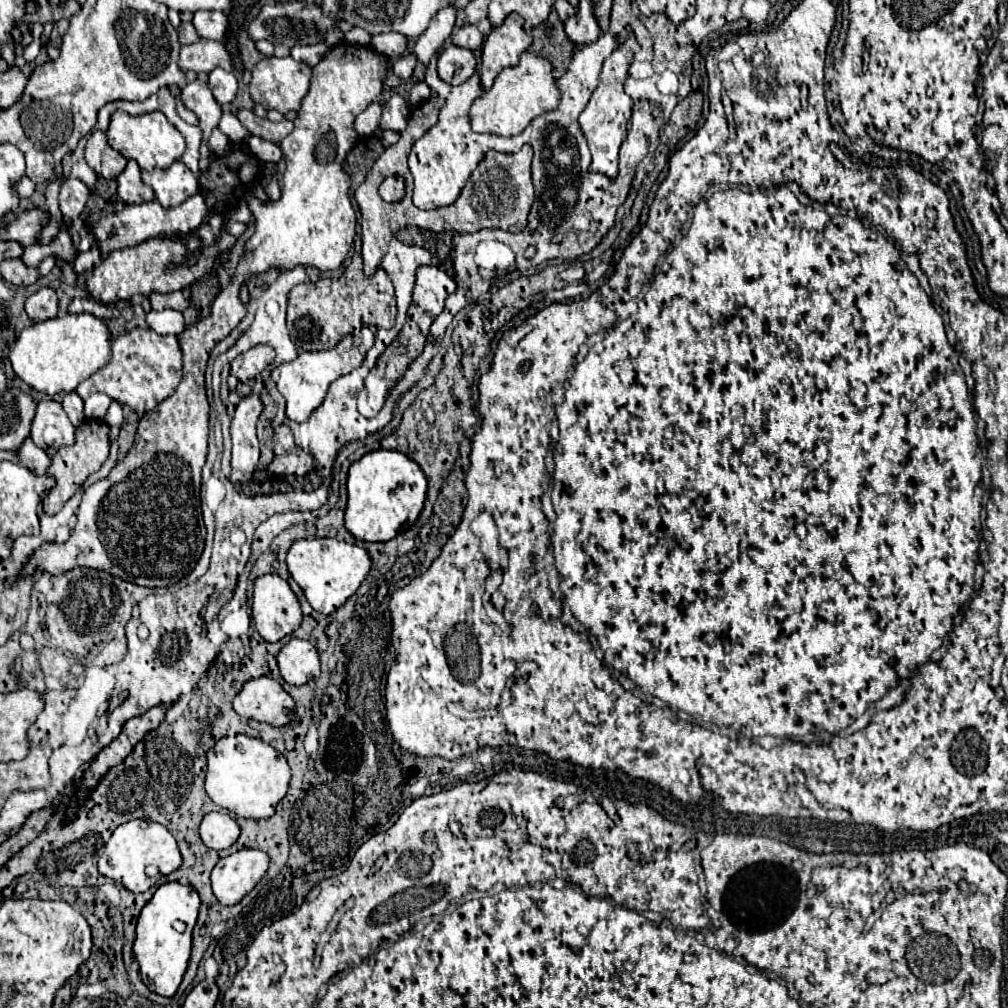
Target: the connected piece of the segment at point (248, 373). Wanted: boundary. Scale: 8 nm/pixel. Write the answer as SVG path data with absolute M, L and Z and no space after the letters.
M256 345L254 349L248 349L246 353L240 353L232 361L232 375L236 375L240 381L248 381L256 377L262 369L266 369L276 359L276 351L268 345Z

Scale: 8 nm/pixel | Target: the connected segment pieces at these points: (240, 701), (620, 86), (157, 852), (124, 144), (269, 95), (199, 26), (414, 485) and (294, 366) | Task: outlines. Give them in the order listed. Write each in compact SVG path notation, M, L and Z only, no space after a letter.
M250 679L234 697L234 711L244 719L268 723L272 727L286 727L294 721L294 699L284 687L270 679Z
M630 31L628 41L618 47L606 61L602 67L602 75L600 75L600 85L594 91L590 103L586 105L586 109L580 113L580 129L588 141L590 153L592 153L592 165L590 169L594 173L602 173L608 179L614 179L618 173L618 149L622 139L626 137L626 125L630 119L630 111L632 111L632 99L624 93L624 81L628 77L628 65L634 57L634 49L638 49L636 37Z
M134 819L128 823L122 823L112 833L100 861L98 871L118 883L122 883L126 889L134 893L148 891L160 877L170 875L182 865L182 855L178 849L178 843L174 835L160 823L146 821L146 819Z
M116 109L112 113L110 127L108 127L106 135L108 135L108 141L114 149L118 149L128 159L138 161L138 165L146 171L152 171L156 167L168 169L176 159L182 157L182 153L186 149L184 137L166 119L166 115L162 111L152 111L152 113L144 113L144 115L130 115L130 113Z
M264 57L262 61L256 63L252 71L252 81L250 81L250 95L254 103L260 103L264 109L276 109L280 113L288 111L298 111L302 99L308 93L312 79L312 67L304 61L294 61L292 57Z
M196 11L192 23L200 37L212 41L222 41L228 29L228 17L222 11Z
M372 451L350 465L346 529L358 541L390 541L418 521L428 491L420 465L398 451Z
M362 327L360 331L360 343L354 341L352 335L346 335L334 349L330 351L316 351L316 353L302 353L294 361L278 365L272 371L272 379L278 385L278 391L286 399L286 415L290 421L304 423L310 419L310 415L324 403L324 397L328 393L328 387L338 379L354 369L358 369L364 363L364 357L368 349L374 345L374 331L370 327Z

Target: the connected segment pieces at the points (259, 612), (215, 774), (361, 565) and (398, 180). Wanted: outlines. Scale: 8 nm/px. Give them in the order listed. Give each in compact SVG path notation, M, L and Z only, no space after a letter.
M262 575L254 583L254 621L266 643L278 643L302 625L302 607L288 581L278 575Z
M248 735L222 737L208 753L206 771L206 793L222 809L232 811L240 817L262 819L272 817L276 805L288 791L292 771L282 753L262 739Z
M330 537L294 541L292 547L288 549L286 563L292 579L302 587L308 603L324 615L342 607L348 601L348 597L356 593L356 589L368 577L372 567L370 555L364 547Z
M388 177L380 185L380 195L384 201L398 201L404 197L404 181L402 177Z

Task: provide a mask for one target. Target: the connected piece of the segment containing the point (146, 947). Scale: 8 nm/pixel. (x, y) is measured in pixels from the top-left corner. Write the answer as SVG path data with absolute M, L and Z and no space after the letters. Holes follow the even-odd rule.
M164 883L158 887L154 897L146 903L138 917L136 941L134 941L134 957L140 963L140 975L146 987L162 997L172 997L186 973L190 947L192 947L192 929L196 925L200 907L200 897L190 885L180 883ZM174 921L182 921L186 929L180 933L172 927Z

